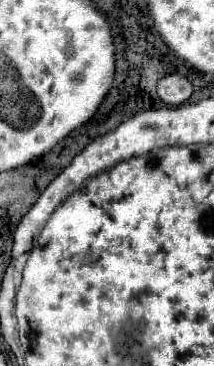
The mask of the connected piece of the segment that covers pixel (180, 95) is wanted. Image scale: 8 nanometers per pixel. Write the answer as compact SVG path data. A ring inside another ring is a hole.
M171 74L159 80L157 86L159 98L169 106L179 106L191 96L191 82L179 74Z

